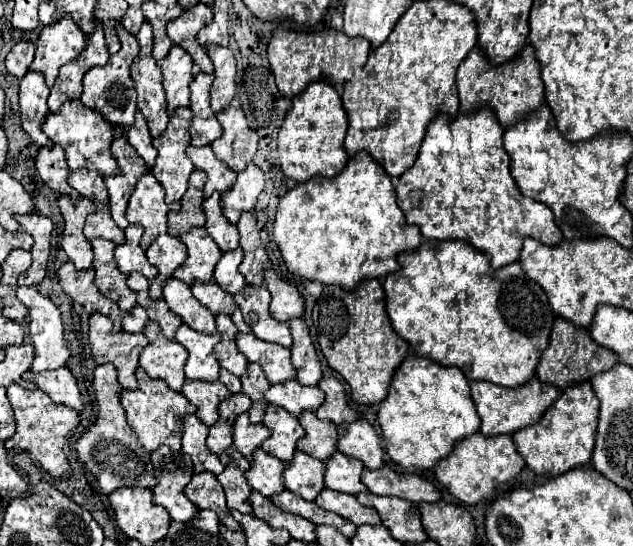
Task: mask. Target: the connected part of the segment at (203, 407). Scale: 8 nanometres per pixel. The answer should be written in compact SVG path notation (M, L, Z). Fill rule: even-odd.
M185 381L183 385L183 395L197 407L195 415L209 427L217 421L219 401L223 401L223 397L229 397L229 393L231 391L221 381Z

